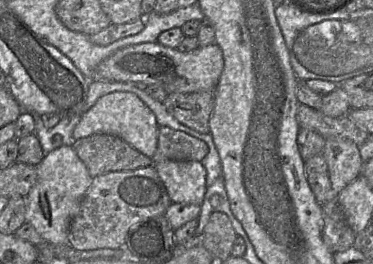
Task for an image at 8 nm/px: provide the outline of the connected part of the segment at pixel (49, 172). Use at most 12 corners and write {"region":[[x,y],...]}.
{"region":[[63,145],[37,166],[26,223],[66,244],[93,177]]}

